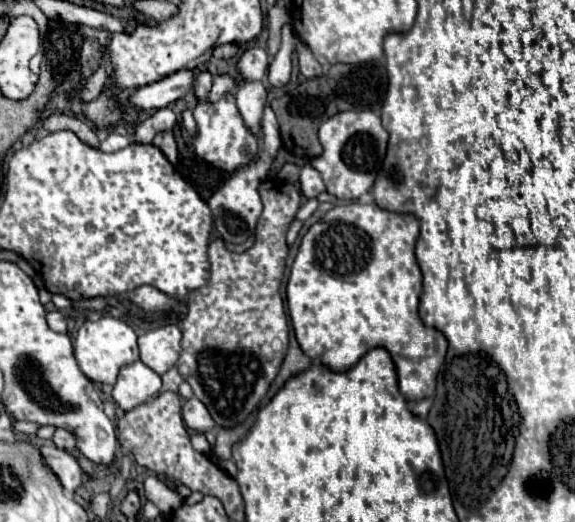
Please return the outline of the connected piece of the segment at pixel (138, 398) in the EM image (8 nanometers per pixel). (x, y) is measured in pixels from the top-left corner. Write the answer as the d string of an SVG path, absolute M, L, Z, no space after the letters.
M135 361L129 363L127 367L121 367L119 379L113 387L113 399L121 409L129 411L145 403L155 393L159 393L159 389L161 389L161 375L149 369L143 361Z

